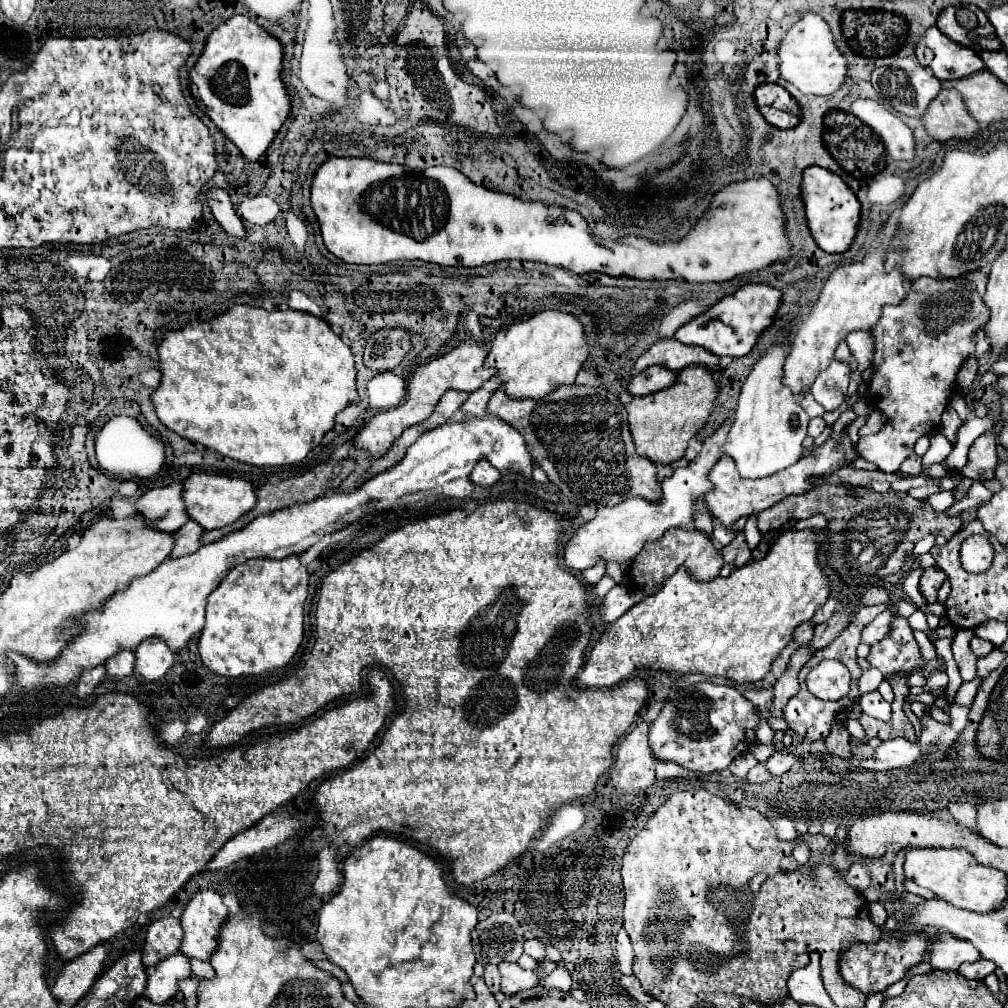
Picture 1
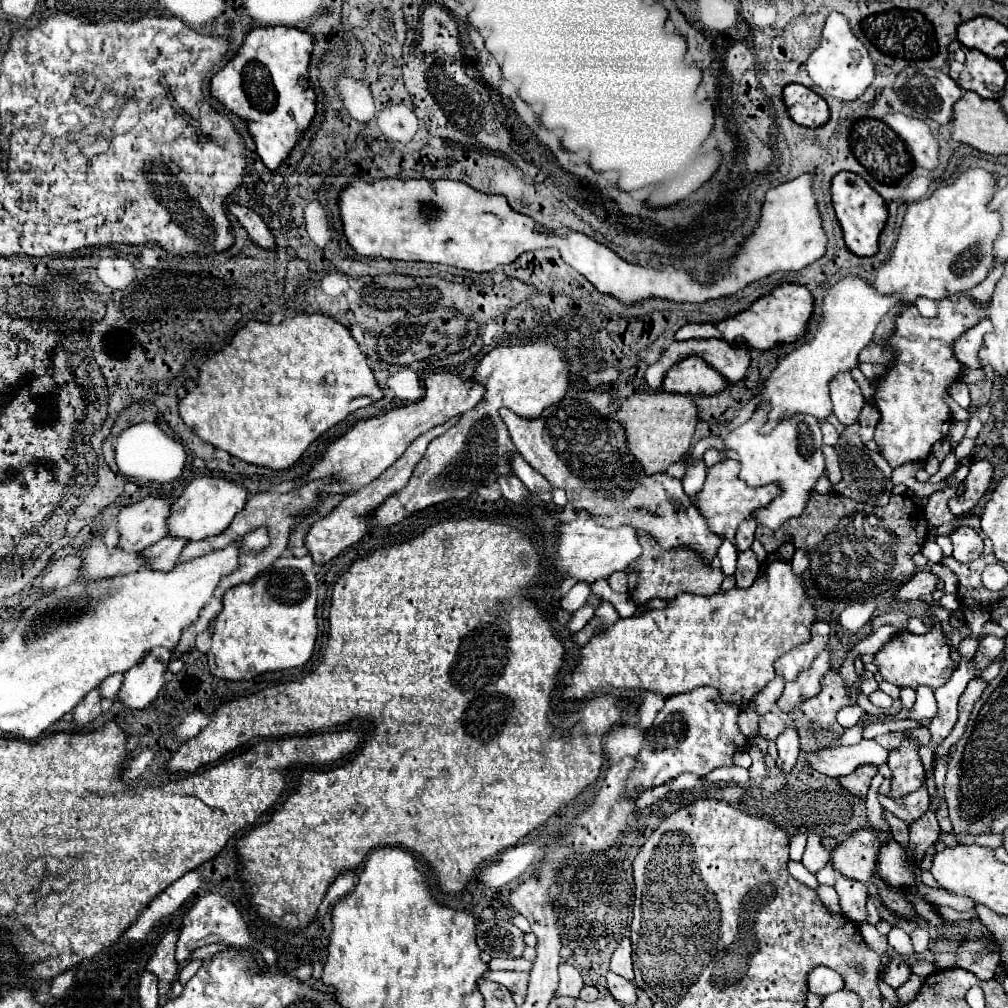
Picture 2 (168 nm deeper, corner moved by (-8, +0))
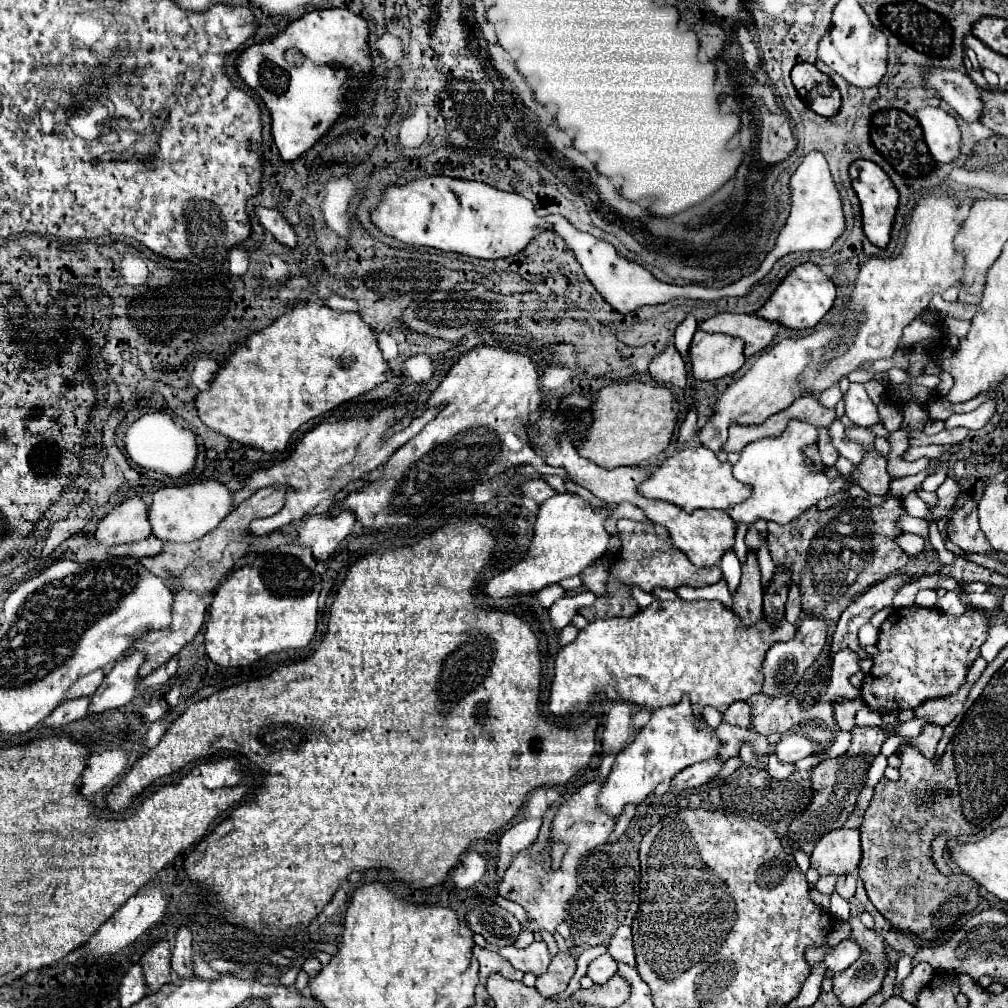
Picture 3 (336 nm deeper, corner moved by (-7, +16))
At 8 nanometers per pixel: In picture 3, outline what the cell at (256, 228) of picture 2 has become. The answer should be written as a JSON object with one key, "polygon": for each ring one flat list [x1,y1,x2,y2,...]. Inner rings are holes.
{"polygon":[[257,208,257,216,261,220,261,226,265,230,269,230,277,242,295,248,297,246,297,236,293,226,277,212,277,210,269,210,269,208]]}

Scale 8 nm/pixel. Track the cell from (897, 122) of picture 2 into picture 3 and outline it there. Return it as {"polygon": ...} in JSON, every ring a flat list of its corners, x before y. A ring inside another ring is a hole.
{"polygon":[[931,106,921,108,915,116,919,116,919,124,923,124,931,156,943,164,955,162,961,154,961,132,957,120,945,110]]}

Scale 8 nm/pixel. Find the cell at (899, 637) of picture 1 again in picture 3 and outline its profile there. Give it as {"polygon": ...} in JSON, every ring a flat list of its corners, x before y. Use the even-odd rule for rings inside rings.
{"polygon":[[917,604,895,608,879,632,879,656,861,686,863,702,881,714,913,710,925,700,951,696,965,684,971,664,979,658,979,648,987,640,989,614,971,606,961,616,945,614,939,608,921,608]]}

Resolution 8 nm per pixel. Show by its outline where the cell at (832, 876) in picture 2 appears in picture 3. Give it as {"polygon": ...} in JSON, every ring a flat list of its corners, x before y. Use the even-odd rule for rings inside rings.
{"polygon":[[837,876,821,877,815,886,819,892,830,896,835,890,836,880]]}

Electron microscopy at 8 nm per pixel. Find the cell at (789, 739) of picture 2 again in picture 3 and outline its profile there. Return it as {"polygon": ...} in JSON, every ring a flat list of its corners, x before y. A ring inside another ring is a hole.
{"polygon":[[771,754,771,756,767,758,767,774,769,774,773,780,783,780,783,778,787,778,793,770,795,770,793,764,779,764,779,762,775,760,775,754]]}

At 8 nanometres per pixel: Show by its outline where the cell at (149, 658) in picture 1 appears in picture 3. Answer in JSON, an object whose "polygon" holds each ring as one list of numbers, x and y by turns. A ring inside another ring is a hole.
{"polygon":[[133,652,133,654,125,656,123,660,115,662,113,670,105,676,103,684,91,696,91,704,89,704,87,716,101,714,105,710,119,708,119,706,131,702,133,696,135,696,135,690,139,686,137,670,139,670,141,662,143,662,143,654,141,652]]}

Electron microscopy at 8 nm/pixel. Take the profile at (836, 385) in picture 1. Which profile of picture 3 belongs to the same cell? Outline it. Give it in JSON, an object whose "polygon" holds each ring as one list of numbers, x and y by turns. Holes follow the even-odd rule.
{"polygon":[[851,384,849,390,845,392,843,400,845,400,845,412,847,412,847,416,857,426,869,428,869,426,875,426,875,424,881,422,879,412,877,412,877,406,867,396,863,384]]}

